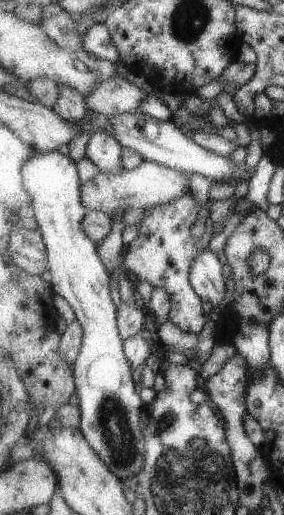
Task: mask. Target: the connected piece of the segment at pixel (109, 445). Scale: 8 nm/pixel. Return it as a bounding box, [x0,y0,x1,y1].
[23,151,147,480]

